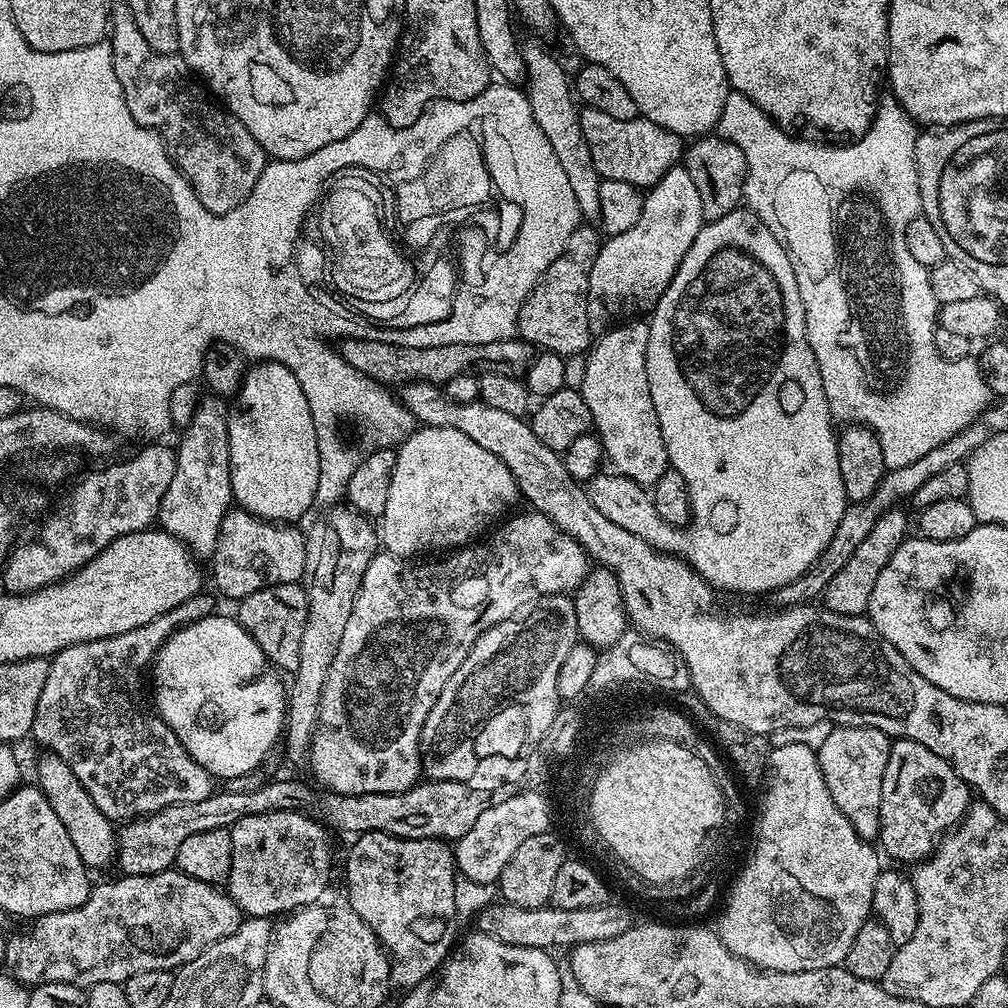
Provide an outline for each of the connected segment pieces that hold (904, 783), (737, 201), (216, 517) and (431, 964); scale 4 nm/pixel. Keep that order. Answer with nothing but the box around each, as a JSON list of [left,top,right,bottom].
[[879,739,970,866],[682,134,748,221],[158,394,233,557],[347,832,458,990]]

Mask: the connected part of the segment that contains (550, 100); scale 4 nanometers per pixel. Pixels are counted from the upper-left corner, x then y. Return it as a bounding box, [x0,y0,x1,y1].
[520,38,601,222]

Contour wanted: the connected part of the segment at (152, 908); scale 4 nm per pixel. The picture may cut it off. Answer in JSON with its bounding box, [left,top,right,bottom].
[3,867,241,990]

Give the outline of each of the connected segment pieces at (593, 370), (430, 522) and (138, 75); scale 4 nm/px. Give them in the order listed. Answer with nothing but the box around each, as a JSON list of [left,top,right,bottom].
[[578,322,670,486],[378,426,518,558],[110,2,266,216]]

